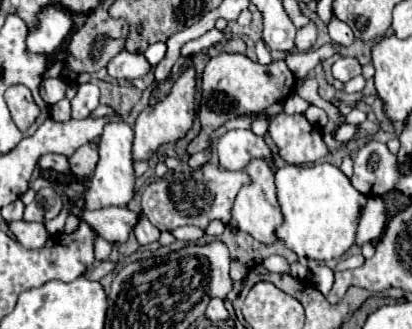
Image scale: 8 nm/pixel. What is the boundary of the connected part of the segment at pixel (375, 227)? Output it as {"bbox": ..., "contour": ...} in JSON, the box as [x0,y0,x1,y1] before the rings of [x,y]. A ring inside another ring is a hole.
{"bbox":[355,198,387,248],"contour":[[[379,198],[369,200],[367,206],[361,210],[355,246],[361,248],[365,242],[375,242],[383,234],[385,222],[387,222],[387,214],[385,214],[383,200],[379,200]]]}

